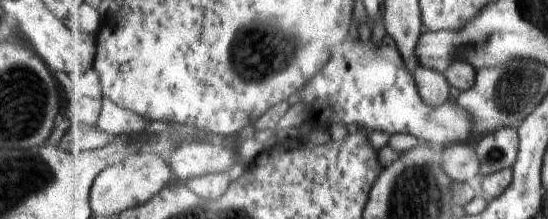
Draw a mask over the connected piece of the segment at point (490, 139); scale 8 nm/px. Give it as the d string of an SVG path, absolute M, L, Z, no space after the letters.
M507 127L488 134L478 146L482 175L514 168L519 160L521 137L518 129Z

